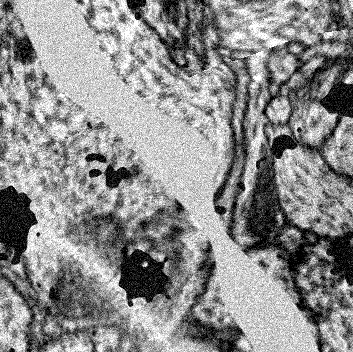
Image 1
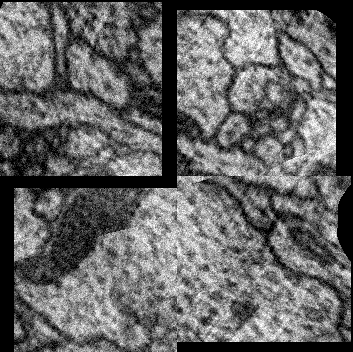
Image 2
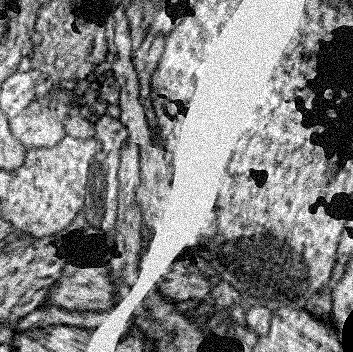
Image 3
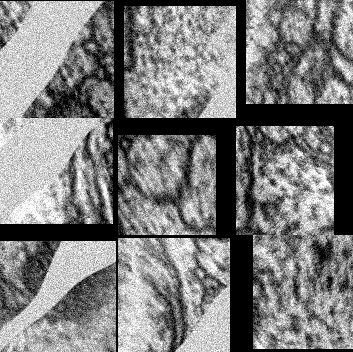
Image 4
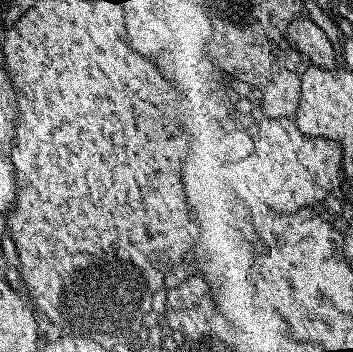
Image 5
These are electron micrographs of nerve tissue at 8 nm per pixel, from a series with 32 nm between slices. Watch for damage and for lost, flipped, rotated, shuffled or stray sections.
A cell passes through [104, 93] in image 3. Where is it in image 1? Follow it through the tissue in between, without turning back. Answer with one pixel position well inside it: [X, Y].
[282, 66]

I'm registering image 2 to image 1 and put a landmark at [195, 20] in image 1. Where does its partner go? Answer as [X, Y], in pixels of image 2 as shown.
[297, 202]

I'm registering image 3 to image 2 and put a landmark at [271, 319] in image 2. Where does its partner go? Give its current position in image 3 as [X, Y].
[302, 36]

